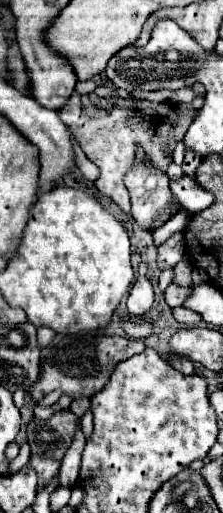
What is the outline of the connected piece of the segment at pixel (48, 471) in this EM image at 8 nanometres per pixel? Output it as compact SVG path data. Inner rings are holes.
M32 453L28 465L38 473L38 487L36 487L36 491L42 491L44 485L50 483L56 477L60 461L58 459L50 459L50 457L40 457L40 455Z

